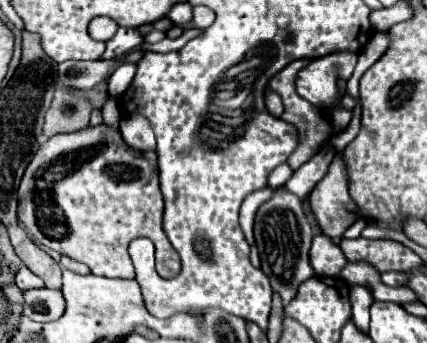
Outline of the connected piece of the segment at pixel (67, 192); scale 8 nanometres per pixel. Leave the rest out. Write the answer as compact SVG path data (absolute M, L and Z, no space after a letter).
M109 125L87 127L77 133L61 133L51 137L45 145L39 147L31 163L27 165L17 189L17 197L19 223L31 235L31 239L53 251L69 255L75 261L85 263L93 275L133 279L135 273L127 253L127 245L135 237L149 237L155 243L155 267L161 277L175 277L181 269L179 255L161 229L163 205L159 205L157 153L133 151L121 139L121 133Z

